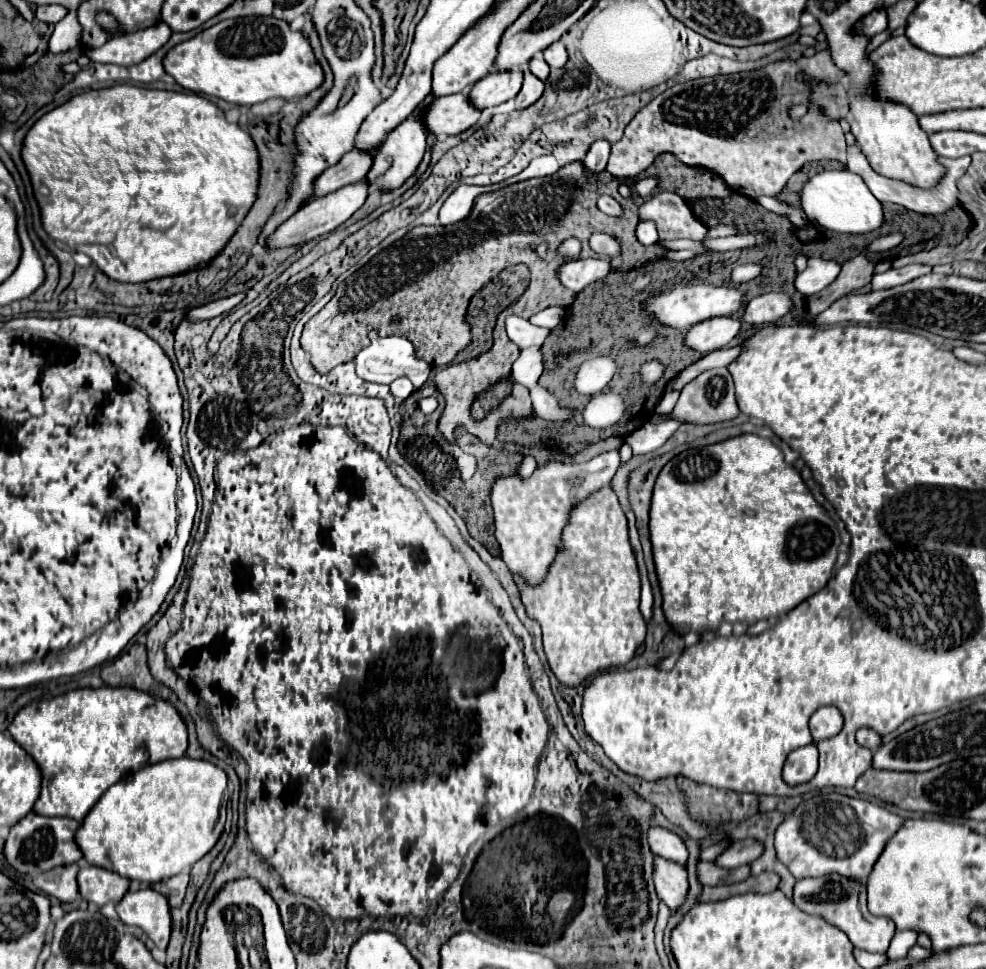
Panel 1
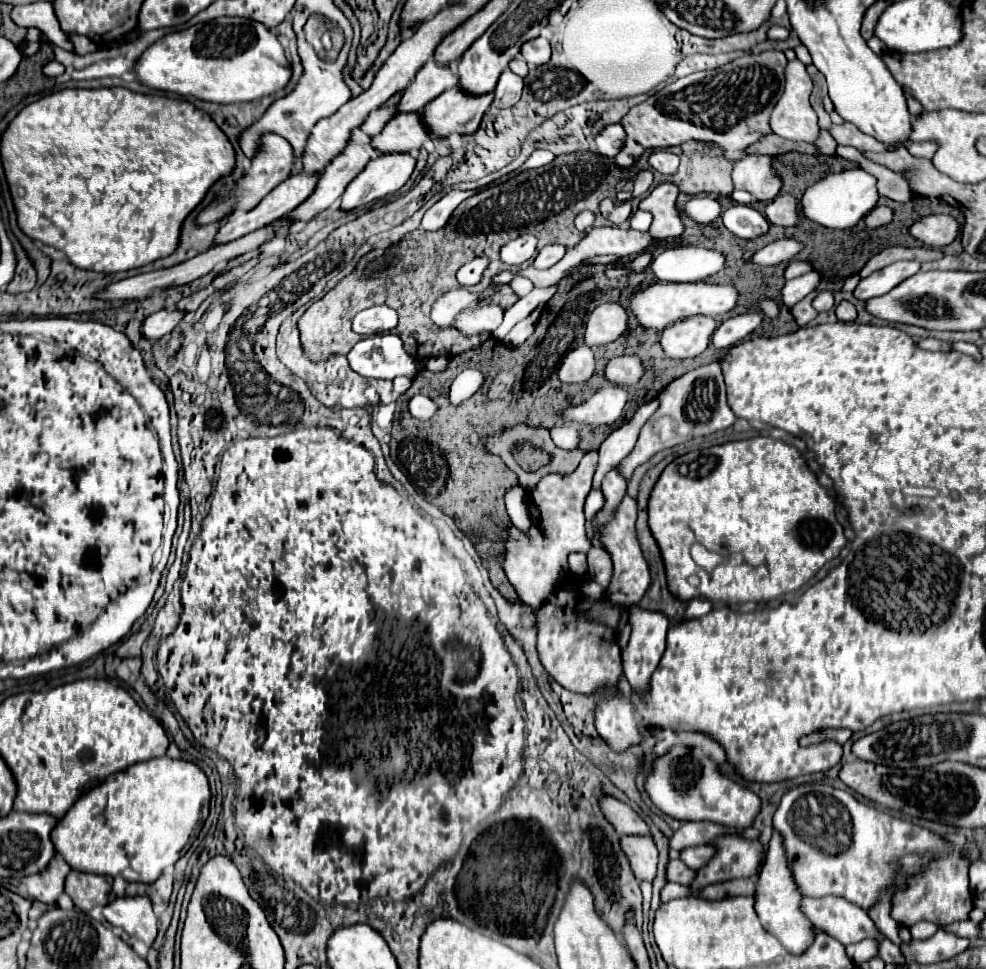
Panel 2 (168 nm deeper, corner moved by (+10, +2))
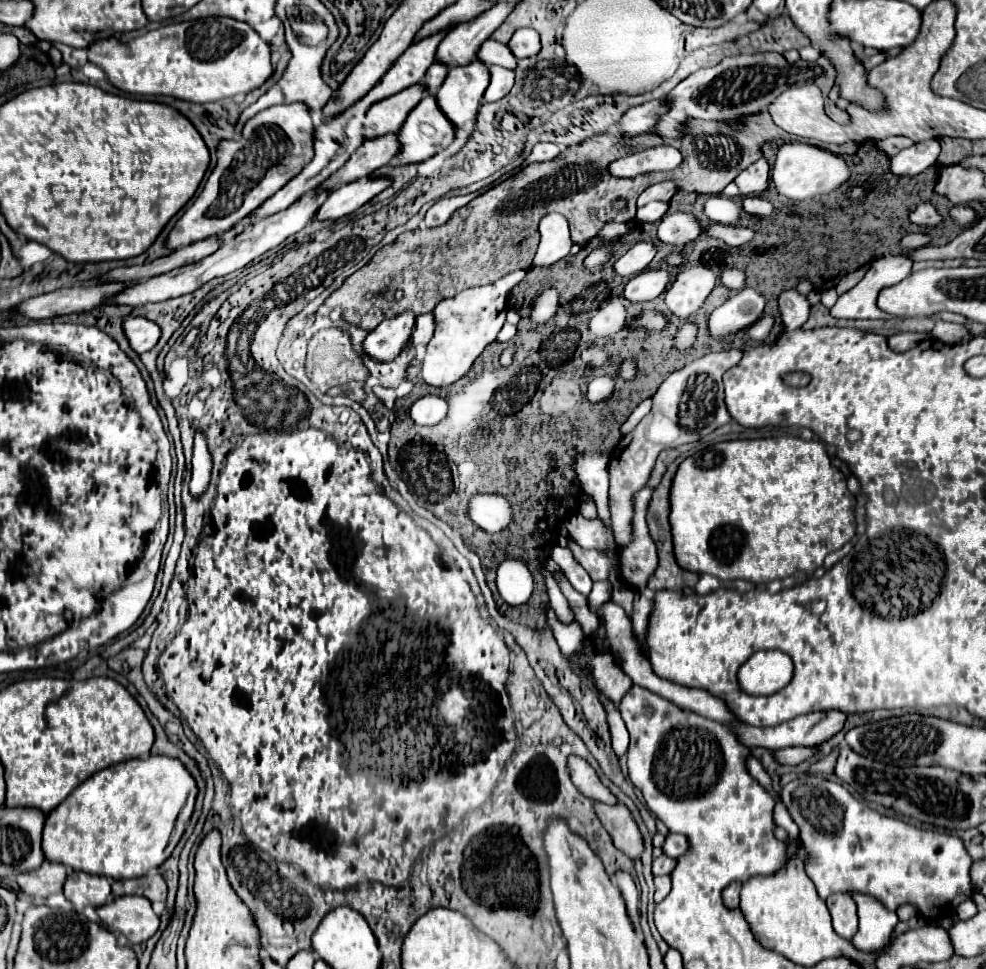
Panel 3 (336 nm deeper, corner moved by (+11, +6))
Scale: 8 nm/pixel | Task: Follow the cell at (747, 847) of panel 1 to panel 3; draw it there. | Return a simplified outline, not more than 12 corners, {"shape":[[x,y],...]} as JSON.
{"shape":[[669,833],[663,845],[665,855],[679,859],[689,851],[685,835]]}

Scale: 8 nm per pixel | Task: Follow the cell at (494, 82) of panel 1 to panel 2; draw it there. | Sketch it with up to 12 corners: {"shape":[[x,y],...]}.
{"shape":[[454,87],[422,109],[436,139],[470,135],[492,103]]}

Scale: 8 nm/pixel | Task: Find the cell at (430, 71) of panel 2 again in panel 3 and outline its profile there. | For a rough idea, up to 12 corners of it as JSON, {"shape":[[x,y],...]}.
{"shape":[[423,81],[373,103],[365,137],[397,133],[427,95]]}

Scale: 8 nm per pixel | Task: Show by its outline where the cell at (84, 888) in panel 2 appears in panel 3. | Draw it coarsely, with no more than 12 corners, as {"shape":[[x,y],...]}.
{"shape":[[73,871],[63,893],[77,911],[111,895],[103,875]]}

